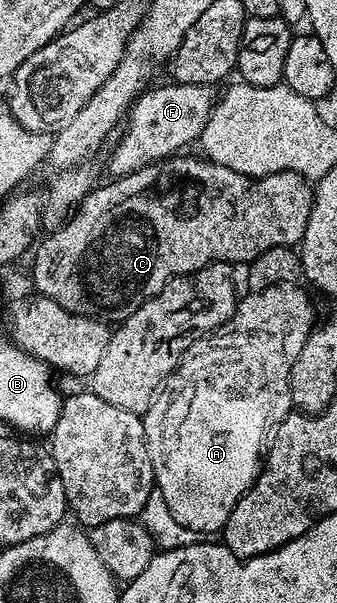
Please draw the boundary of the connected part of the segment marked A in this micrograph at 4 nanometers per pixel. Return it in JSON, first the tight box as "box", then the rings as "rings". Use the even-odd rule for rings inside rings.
{"box":[142,285,314,533],"rings":[[[289,285],[287,287],[271,287],[265,291],[253,291],[245,294],[237,302],[236,311],[222,326],[217,327],[208,335],[203,335],[198,341],[194,341],[184,354],[180,356],[179,365],[168,374],[161,388],[156,393],[156,398],[148,406],[142,418],[144,421],[144,436],[148,442],[148,456],[152,462],[152,477],[155,490],[159,491],[164,498],[165,505],[168,506],[169,513],[178,520],[184,527],[190,530],[203,533],[203,531],[223,532],[226,521],[234,509],[234,505],[243,495],[252,488],[252,483],[260,473],[262,466],[262,456],[266,451],[266,444],[276,426],[281,423],[293,410],[292,398],[290,397],[290,369],[294,365],[294,360],[298,358],[298,352],[302,350],[302,345],[306,345],[306,337],[310,337],[314,326],[312,319],[312,303],[308,300],[306,292],[300,285]]]}

